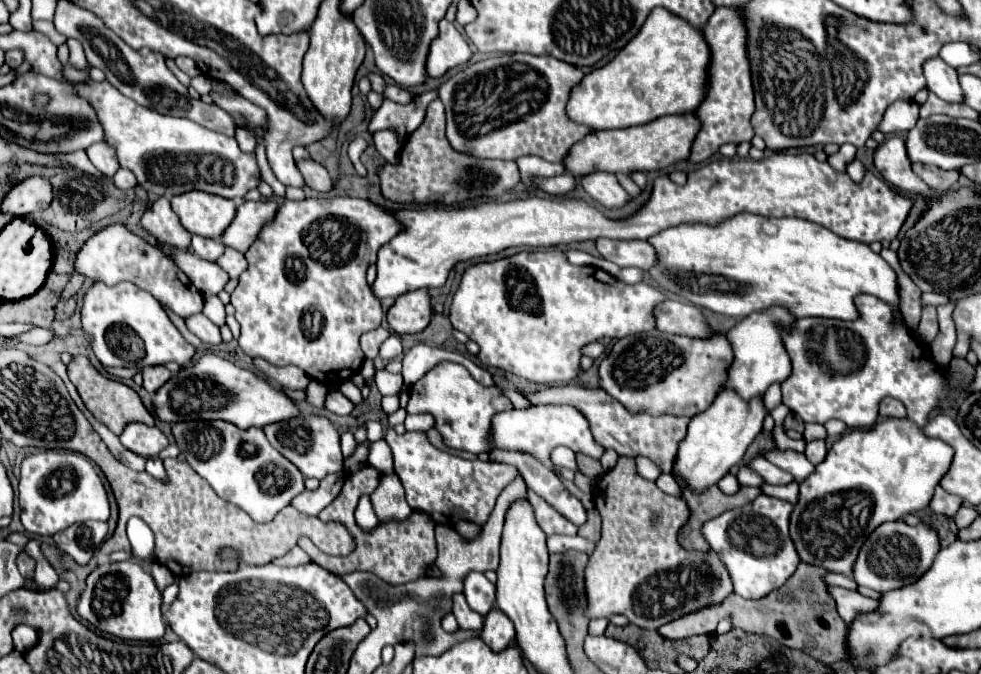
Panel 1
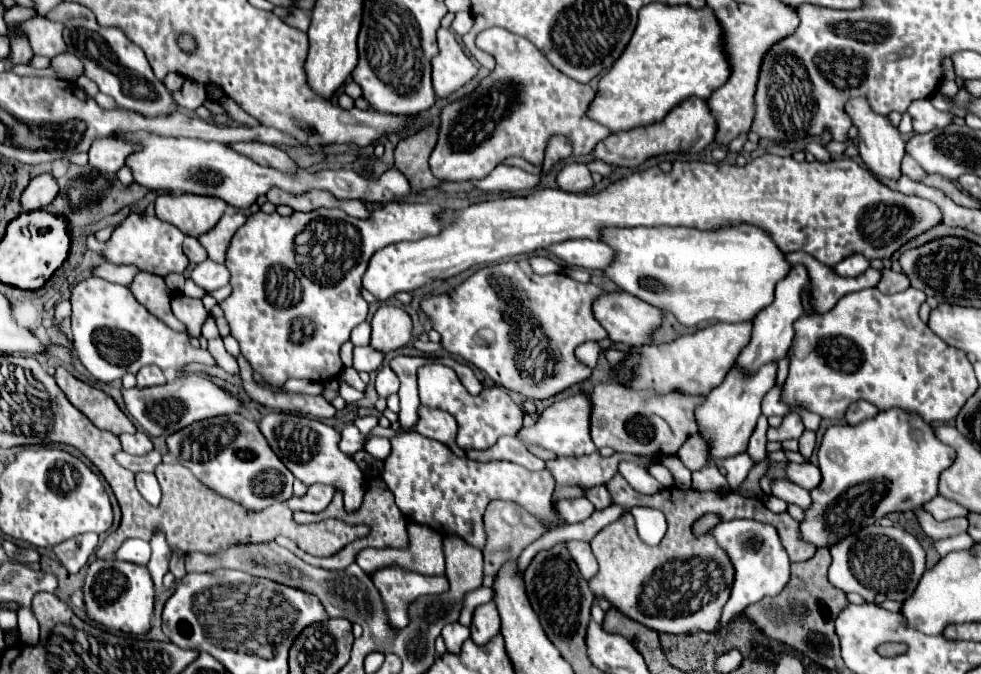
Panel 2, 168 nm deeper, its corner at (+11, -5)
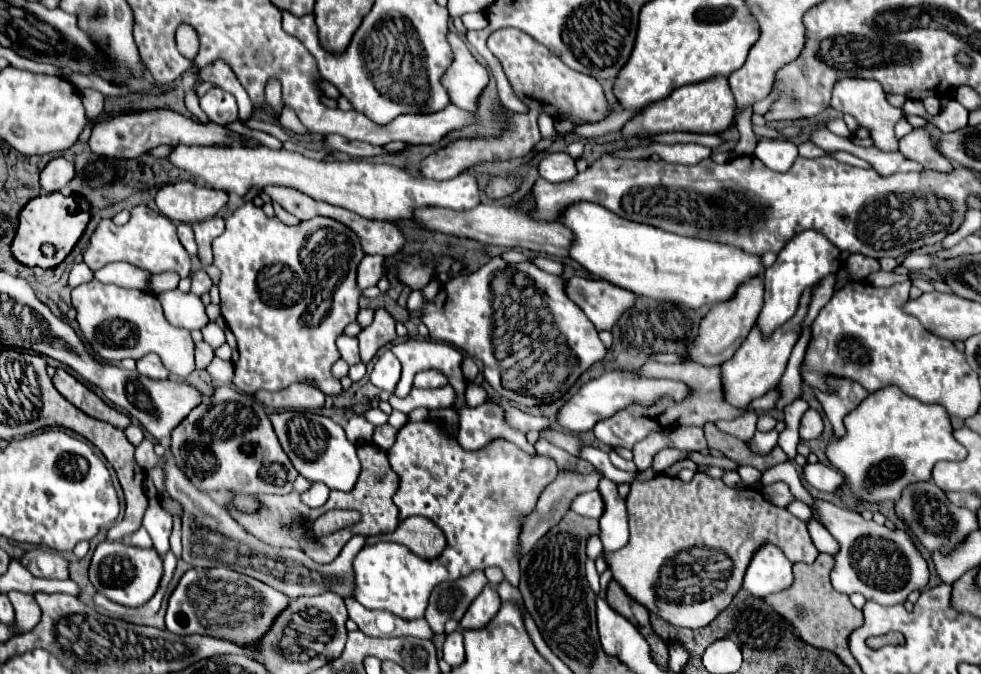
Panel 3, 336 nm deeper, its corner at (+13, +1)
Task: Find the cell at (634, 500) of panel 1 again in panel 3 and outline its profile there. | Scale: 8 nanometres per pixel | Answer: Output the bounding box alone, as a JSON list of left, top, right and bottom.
[606,472,818,628]

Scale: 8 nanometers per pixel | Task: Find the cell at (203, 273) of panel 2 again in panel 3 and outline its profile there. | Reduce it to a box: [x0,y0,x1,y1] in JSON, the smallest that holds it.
[192,270,212,296]

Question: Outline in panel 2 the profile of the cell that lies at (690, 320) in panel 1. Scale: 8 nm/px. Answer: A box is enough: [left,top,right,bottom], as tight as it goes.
[594,292,664,346]

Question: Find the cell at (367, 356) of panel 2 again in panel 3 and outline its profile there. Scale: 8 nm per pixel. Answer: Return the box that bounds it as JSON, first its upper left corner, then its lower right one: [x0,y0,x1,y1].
[336,334,360,366]

